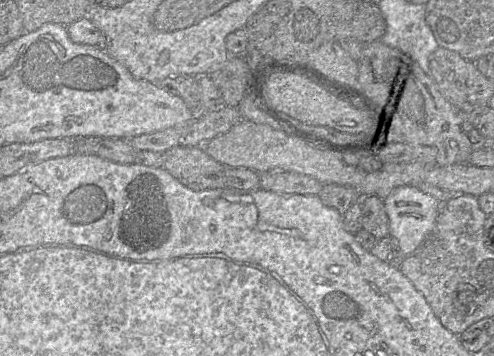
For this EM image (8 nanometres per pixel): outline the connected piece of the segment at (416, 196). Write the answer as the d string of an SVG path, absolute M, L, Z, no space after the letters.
M414 186L397 187L383 201L389 218L389 236L397 239L401 251L407 257L432 232L442 204Z

